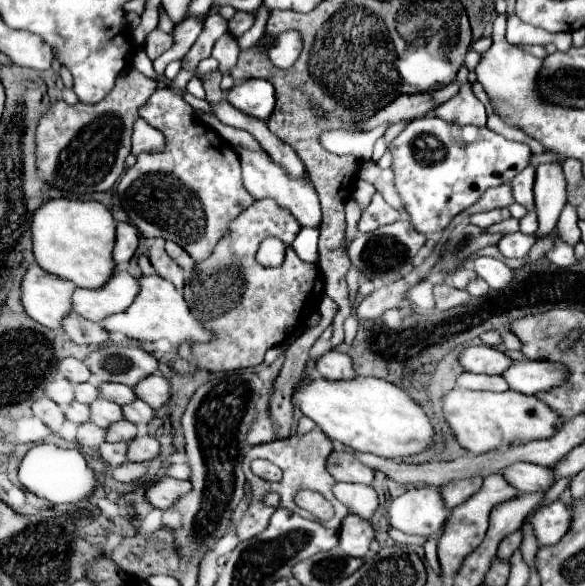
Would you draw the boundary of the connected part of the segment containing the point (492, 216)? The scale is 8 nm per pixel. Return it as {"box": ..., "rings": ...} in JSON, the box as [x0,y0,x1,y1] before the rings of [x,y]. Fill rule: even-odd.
{"box":[470,209,510,227],"rings":[[[492,209],[492,211],[484,211],[484,213],[476,213],[470,217],[470,223],[476,225],[476,227],[490,227],[502,219],[508,219],[510,217],[510,211],[508,209]]]}

